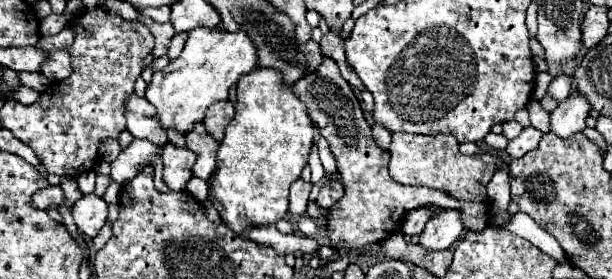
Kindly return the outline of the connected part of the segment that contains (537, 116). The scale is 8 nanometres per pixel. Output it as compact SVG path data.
M532 99L526 109L528 109L528 113L530 113L530 123L532 123L532 127L536 127L536 129L542 131L542 133L548 133L548 131L550 131L550 119L548 119L550 113L542 109L540 101L538 101L538 99Z

